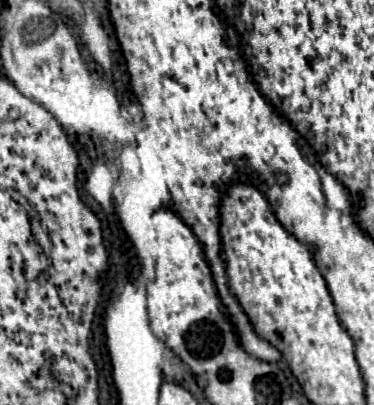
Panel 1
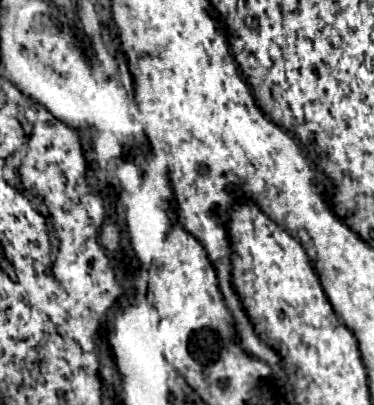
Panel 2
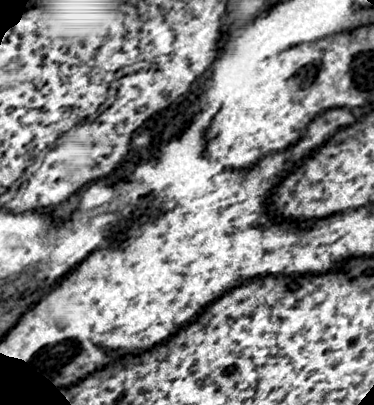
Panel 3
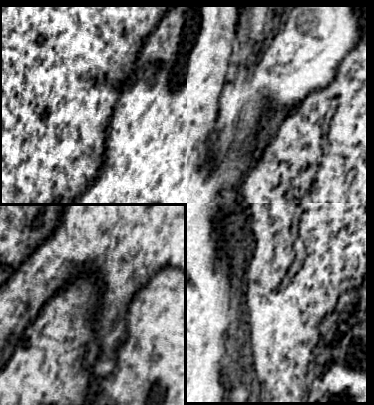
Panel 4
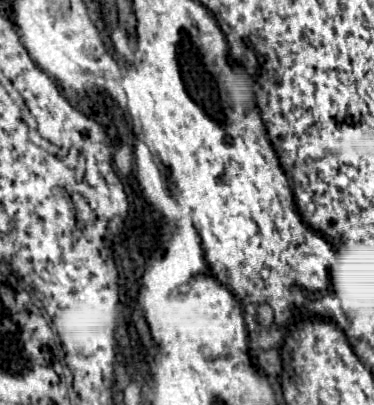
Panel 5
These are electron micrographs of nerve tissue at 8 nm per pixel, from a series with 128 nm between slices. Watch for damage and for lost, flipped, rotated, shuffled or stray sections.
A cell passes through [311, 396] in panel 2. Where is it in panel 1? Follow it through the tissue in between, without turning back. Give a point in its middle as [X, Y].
[273, 275]

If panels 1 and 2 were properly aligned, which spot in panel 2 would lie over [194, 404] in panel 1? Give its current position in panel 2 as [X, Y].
[194, 404]

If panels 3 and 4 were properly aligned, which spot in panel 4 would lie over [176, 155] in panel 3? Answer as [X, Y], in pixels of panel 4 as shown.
[214, 231]

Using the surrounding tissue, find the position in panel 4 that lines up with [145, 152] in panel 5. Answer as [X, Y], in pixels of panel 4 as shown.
[219, 158]

